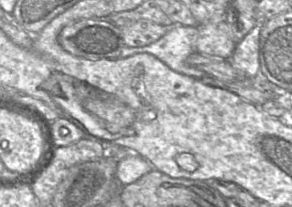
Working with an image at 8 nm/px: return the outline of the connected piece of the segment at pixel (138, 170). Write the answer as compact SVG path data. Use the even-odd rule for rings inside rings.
M104 146L109 156L115 156L120 159L116 168L116 178L121 186L135 182L151 169L151 164L142 156L131 152L121 146Z

